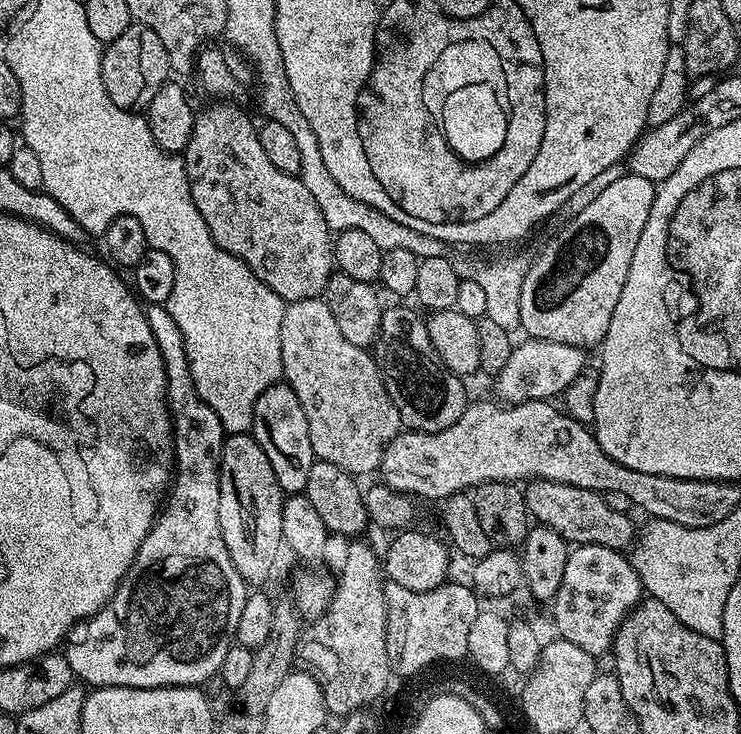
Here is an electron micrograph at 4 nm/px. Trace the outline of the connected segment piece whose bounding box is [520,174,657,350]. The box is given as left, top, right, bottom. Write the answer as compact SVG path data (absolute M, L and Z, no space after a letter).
M621 174L618 182L606 186L582 214L571 217L568 224L544 249L536 261L528 264L528 273L522 282L522 318L520 328L531 339L566 342L566 346L595 349L604 343L606 330L610 330L610 318L618 298L622 298L622 286L626 286L626 274L630 274L630 262L638 238L646 230L646 218L650 218L650 206L654 206L657 185L651 180L631 174Z

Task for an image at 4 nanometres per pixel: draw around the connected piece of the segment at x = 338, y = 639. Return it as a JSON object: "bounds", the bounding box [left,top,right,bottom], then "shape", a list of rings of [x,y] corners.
{"bounds":[296,538,390,713],"shape":[[[356,538],[344,552],[344,569],[336,580],[336,595],[328,609],[315,617],[296,643],[296,660],[322,686],[329,713],[347,711],[363,700],[377,703],[388,688],[390,665],[386,650],[386,577],[382,560],[364,538]]]}

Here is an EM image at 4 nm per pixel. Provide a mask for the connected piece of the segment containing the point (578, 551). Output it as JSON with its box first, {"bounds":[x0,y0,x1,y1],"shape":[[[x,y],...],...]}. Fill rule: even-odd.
{"bounds":[551,544,642,657],"shape":[[[581,544],[568,553],[562,586],[551,601],[552,620],[556,623],[559,639],[574,642],[586,654],[603,657],[612,647],[620,624],[630,609],[642,599],[640,579],[631,559],[623,551],[610,546]]]}

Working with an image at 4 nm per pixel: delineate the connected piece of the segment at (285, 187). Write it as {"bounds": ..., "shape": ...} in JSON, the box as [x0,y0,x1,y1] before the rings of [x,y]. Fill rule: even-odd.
{"bounds":[182,102,334,302],"shape":[[[212,102],[209,108],[196,112],[190,142],[182,153],[194,206],[198,206],[198,214],[202,214],[216,245],[250,266],[252,273],[285,302],[323,297],[326,282],[334,271],[334,236],[328,231],[326,218],[322,218],[322,210],[318,210],[299,176],[282,174],[270,162],[262,151],[257,125],[252,125],[251,118],[232,103],[236,102]]]}

